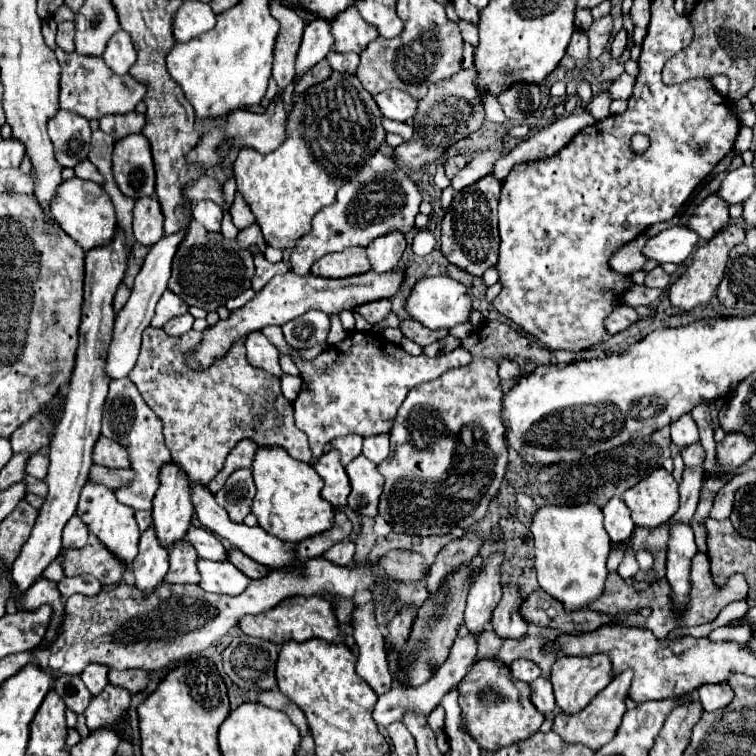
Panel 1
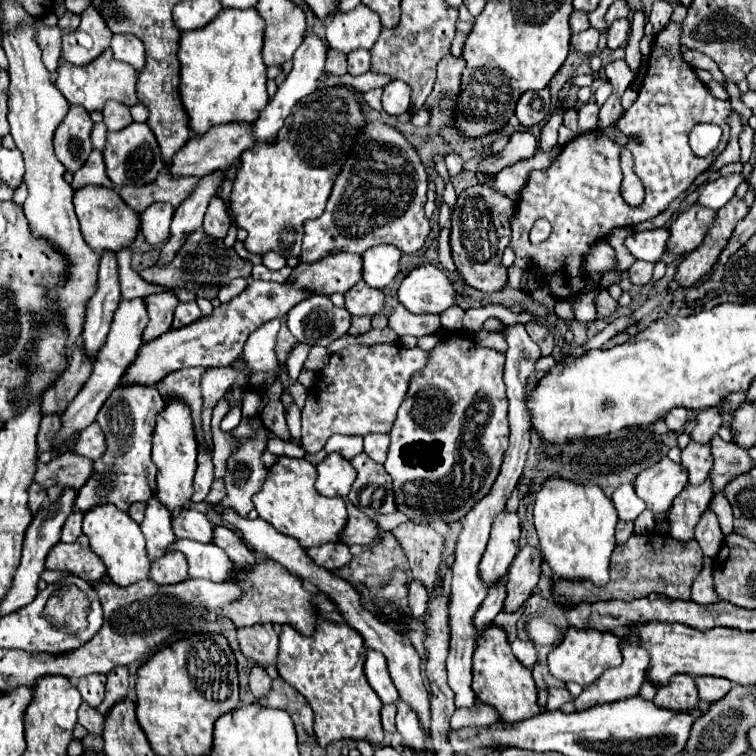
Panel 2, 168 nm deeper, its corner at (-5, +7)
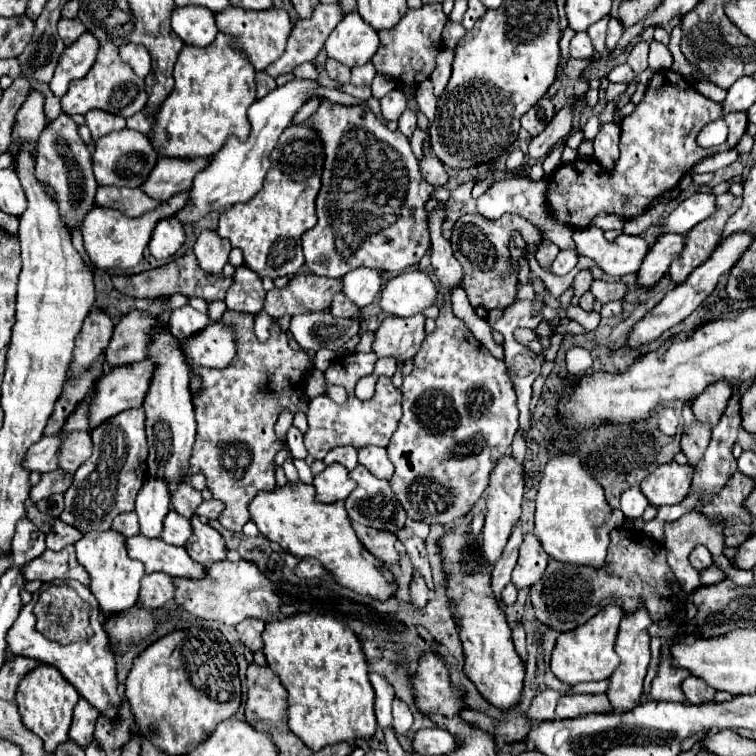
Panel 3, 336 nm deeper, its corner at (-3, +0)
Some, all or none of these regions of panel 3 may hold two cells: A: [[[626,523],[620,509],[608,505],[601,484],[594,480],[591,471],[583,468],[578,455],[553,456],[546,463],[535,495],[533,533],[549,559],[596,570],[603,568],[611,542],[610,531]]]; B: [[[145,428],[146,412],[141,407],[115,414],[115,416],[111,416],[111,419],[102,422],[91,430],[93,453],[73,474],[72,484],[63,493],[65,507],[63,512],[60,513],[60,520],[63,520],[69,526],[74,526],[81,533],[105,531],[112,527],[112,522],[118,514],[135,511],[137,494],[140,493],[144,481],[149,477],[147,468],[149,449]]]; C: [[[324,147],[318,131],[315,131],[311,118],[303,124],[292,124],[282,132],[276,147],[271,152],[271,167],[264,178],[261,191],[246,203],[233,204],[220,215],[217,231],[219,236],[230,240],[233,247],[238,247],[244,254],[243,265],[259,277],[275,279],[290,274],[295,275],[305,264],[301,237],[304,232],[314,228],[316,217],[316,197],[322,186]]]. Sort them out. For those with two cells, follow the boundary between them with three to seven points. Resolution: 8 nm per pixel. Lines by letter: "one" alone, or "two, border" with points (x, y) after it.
A: one
B: one
C: one

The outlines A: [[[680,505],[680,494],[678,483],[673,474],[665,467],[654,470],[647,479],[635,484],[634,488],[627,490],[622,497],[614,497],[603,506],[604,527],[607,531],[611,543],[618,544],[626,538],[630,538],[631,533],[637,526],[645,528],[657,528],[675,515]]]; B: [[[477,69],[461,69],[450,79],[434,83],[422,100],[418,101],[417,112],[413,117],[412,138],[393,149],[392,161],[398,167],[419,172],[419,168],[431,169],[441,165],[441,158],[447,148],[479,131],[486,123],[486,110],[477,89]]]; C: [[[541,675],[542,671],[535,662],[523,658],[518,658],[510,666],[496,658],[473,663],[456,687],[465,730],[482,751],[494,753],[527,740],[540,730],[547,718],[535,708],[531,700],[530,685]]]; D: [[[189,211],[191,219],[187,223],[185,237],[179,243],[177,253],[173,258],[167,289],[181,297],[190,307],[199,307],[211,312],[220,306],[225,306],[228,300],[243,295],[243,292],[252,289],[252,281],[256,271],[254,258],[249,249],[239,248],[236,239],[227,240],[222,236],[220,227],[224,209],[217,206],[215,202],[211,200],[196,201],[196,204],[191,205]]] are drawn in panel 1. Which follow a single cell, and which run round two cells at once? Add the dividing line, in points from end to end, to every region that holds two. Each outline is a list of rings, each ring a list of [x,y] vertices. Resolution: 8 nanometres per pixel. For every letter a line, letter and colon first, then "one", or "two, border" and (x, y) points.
A: two, border (622, 497), (629, 511), (630, 518), (636, 526)
B: one
C: two, border (509, 666), (510, 674), (514, 678), (529, 685)
D: two, border (191, 218), (196, 219), (208, 230), (219, 232)

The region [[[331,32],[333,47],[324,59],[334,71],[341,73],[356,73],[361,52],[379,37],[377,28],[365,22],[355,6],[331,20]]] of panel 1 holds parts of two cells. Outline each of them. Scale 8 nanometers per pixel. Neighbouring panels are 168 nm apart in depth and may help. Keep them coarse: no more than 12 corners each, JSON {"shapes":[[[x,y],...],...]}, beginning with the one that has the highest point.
{"shapes":[[[355,6],[331,20],[334,52],[361,55],[377,28]],[[333,49],[324,58],[337,72],[356,73],[360,55]]]}

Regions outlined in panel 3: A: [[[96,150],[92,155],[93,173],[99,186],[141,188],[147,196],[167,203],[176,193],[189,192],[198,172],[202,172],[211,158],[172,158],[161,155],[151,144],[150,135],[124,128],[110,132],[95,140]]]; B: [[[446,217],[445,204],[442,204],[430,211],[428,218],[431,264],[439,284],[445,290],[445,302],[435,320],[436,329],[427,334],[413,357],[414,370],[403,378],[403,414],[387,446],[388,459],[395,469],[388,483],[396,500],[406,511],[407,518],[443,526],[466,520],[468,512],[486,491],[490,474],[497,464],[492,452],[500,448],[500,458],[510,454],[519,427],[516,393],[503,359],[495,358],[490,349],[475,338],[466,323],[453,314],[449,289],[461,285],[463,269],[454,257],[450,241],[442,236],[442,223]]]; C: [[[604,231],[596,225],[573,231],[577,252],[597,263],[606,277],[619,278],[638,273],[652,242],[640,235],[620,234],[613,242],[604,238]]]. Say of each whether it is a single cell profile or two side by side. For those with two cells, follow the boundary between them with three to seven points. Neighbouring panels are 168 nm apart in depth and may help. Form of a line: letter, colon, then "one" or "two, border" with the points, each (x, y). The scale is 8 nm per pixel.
A: two, border (161, 155), (147, 178), (141, 184), (141, 187)
B: one
C: one

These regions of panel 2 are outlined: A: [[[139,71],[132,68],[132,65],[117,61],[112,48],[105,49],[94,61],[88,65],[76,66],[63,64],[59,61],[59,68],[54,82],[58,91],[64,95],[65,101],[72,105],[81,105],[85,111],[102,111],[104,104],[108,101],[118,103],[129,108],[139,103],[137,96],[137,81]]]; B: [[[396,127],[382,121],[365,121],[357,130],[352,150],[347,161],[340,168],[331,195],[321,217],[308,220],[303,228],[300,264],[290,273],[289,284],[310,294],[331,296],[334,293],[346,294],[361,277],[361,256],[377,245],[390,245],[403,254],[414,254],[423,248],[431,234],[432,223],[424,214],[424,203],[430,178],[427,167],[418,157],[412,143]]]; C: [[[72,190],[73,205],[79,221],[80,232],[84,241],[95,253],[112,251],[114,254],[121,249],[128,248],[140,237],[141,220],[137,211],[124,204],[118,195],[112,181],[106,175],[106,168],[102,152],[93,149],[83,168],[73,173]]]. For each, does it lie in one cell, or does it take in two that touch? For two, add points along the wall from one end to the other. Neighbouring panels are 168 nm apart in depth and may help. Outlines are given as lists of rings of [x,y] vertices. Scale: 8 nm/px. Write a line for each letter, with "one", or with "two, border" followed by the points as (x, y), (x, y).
A: one
B: two, border (361, 255), (342, 251), (326, 255), (314, 262), (300, 261)
C: two, border (113, 187), (88, 184), (74, 192)

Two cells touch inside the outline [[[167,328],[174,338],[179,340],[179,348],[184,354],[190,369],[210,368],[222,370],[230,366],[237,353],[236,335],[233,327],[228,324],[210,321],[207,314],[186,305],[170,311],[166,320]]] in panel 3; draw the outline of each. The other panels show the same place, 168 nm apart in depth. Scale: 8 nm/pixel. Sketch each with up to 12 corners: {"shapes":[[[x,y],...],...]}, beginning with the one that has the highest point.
{"shapes":[[[186,305],[171,309],[166,323],[182,342],[205,329],[207,314]],[[228,324],[179,342],[190,369],[222,370],[237,353]]]}

